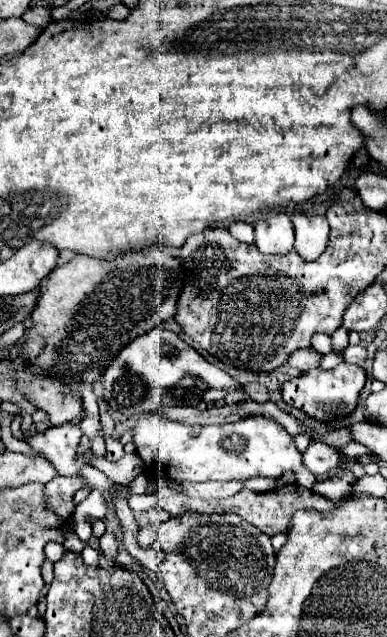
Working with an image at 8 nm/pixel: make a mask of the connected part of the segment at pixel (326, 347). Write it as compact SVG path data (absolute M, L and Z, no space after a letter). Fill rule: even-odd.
M316 333L316 335L312 335L312 347L322 355L330 353L332 351L332 337L326 333Z

